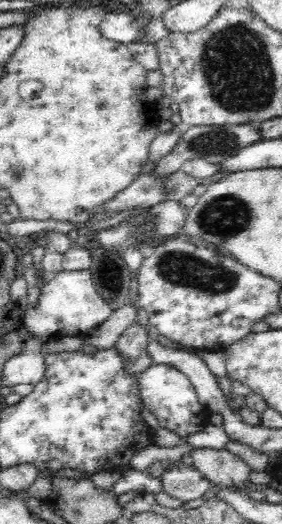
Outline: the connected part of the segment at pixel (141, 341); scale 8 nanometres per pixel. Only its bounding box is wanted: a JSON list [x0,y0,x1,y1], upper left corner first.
[113,322,154,374]

